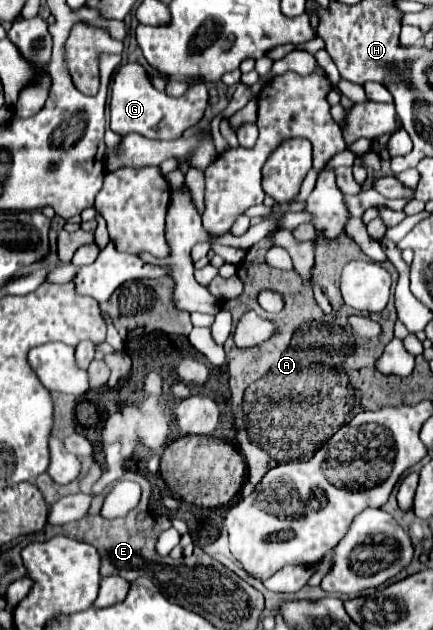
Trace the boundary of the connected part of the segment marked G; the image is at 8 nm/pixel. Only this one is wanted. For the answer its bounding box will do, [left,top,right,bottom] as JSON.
[110,63,208,139]

